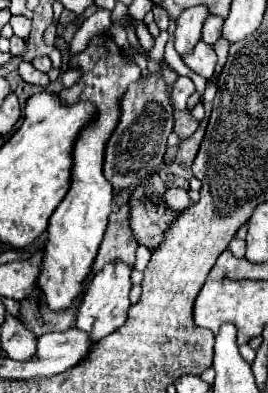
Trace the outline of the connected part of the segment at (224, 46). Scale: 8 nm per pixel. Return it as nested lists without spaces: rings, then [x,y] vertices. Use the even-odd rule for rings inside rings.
[[[220,39],[220,41],[218,41],[216,45],[214,45],[214,49],[216,49],[216,53],[218,53],[218,60],[213,76],[218,76],[222,71],[222,67],[224,66],[224,63],[226,63],[228,59],[230,41],[228,41],[228,39]]]

